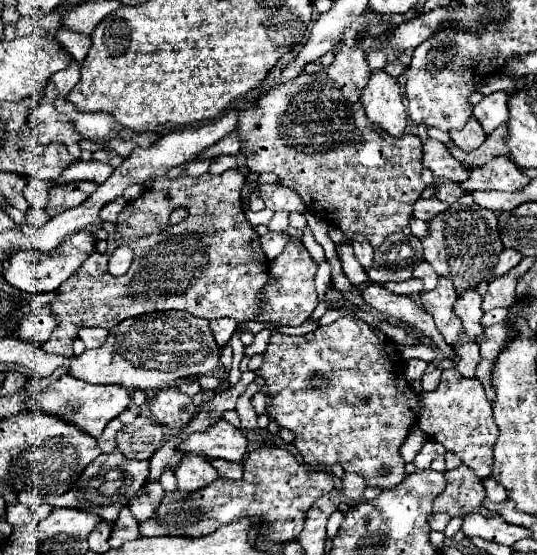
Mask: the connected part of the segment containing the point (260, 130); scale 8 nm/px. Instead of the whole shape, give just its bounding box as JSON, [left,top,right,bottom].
[234,48,426,248]

